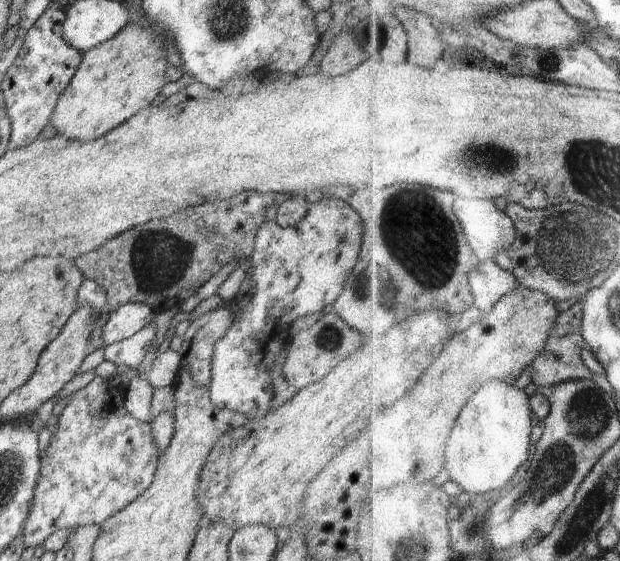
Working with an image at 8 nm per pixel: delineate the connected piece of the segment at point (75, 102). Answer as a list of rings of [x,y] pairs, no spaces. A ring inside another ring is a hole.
[[[130,21],[112,39],[84,52],[76,73],[55,105],[50,119],[52,127],[64,137],[76,137],[86,142],[106,135],[114,127],[122,125],[124,121],[146,109],[154,98],[160,95],[160,89],[167,83],[166,70],[170,63],[166,58],[166,44],[154,31],[142,27],[142,23]]]

